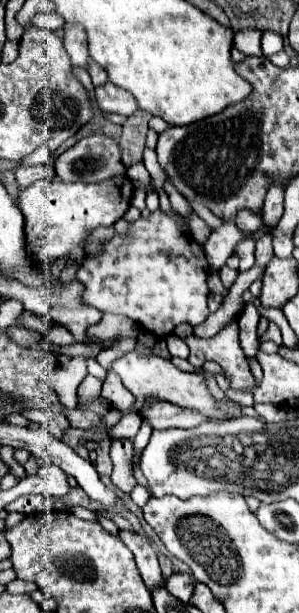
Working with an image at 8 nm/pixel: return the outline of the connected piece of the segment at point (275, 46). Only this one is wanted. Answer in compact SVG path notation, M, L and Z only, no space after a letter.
M263 33L263 55L271 57L275 53L283 51L283 37L277 33Z

